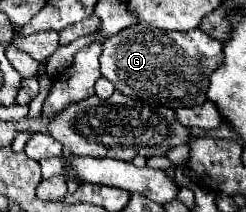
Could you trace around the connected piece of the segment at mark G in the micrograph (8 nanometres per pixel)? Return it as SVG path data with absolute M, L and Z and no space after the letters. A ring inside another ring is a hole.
M139 23L105 39L101 53L101 75L109 77L109 81L115 85L117 91L127 93L131 97L135 95L145 101L155 101L155 105L167 105L173 109L195 107L207 101L209 75L221 65L221 61L223 61L223 43L205 35L201 29L163 31L147 23Z

